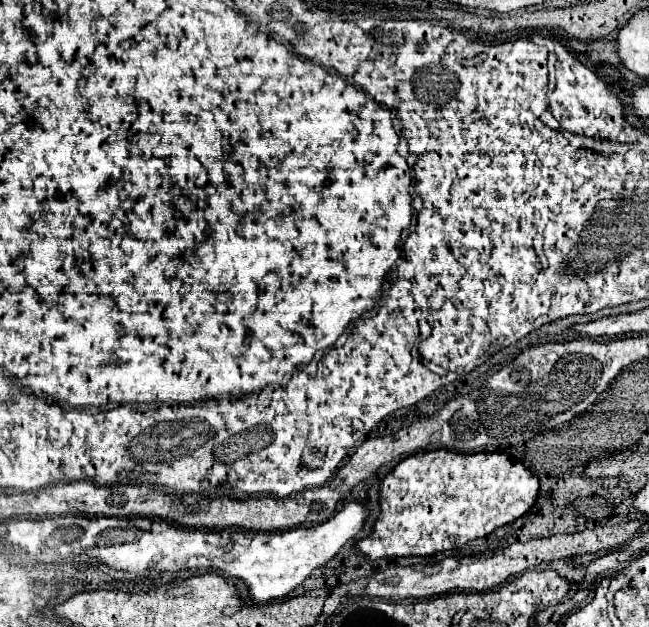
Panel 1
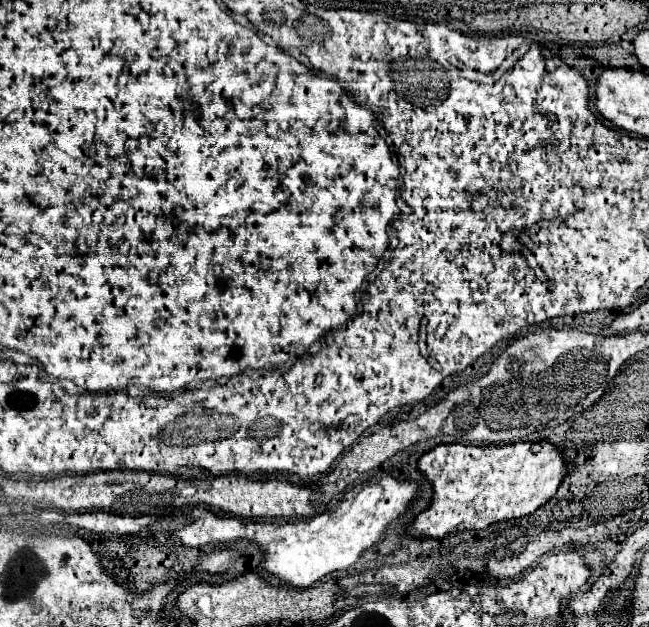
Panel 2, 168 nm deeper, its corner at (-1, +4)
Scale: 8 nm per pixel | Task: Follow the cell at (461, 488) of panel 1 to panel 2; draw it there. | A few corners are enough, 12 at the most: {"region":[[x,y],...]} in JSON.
{"region":[[548,442],[440,444],[414,540],[532,514],[566,474]]}

